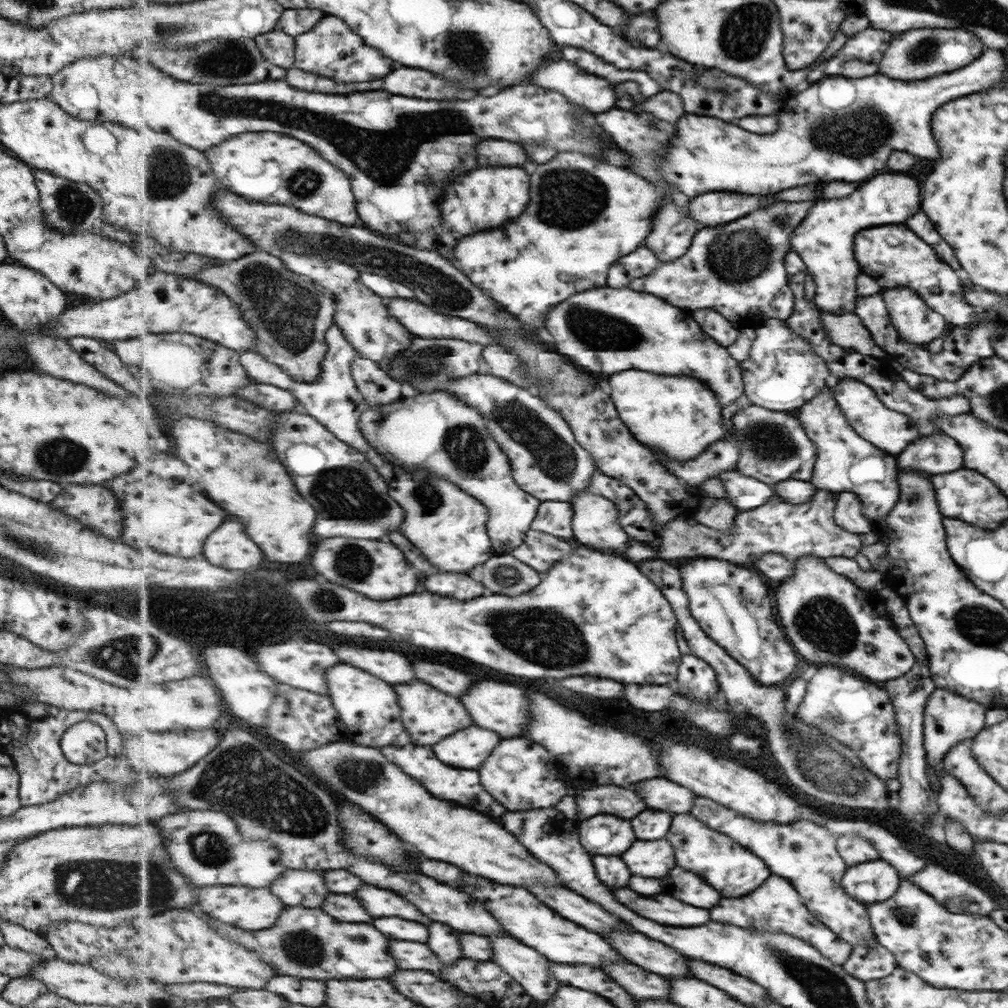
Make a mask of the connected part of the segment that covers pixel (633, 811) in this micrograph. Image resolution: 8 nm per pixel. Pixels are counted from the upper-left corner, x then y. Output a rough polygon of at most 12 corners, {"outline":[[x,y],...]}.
{"outline":[[619,786],[583,788],[577,824],[597,814],[635,818],[643,798]]}

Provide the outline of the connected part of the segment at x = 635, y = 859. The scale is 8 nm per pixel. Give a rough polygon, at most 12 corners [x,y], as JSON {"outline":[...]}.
{"outline":[[637,840],[631,872],[663,878],[677,866],[669,840]]}

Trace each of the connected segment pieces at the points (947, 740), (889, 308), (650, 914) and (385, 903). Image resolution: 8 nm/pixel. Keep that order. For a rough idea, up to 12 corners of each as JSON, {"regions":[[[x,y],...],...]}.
{"regions":[[[935,689],[927,701],[927,780],[940,791],[946,752],[985,726],[974,700]],[[910,288],[880,295],[905,342],[927,345],[950,329]],[[631,888],[615,896],[659,924],[689,928],[711,922],[705,908],[667,894],[643,896]],[[377,886],[355,896],[373,918],[397,916],[431,922],[413,902]]]}

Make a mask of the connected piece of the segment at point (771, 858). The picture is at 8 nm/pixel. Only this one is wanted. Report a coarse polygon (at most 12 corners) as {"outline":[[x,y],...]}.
{"outline":[[711,798],[690,813],[790,880],[851,947],[870,946],[866,905],[841,880],[829,829],[753,820]]}

